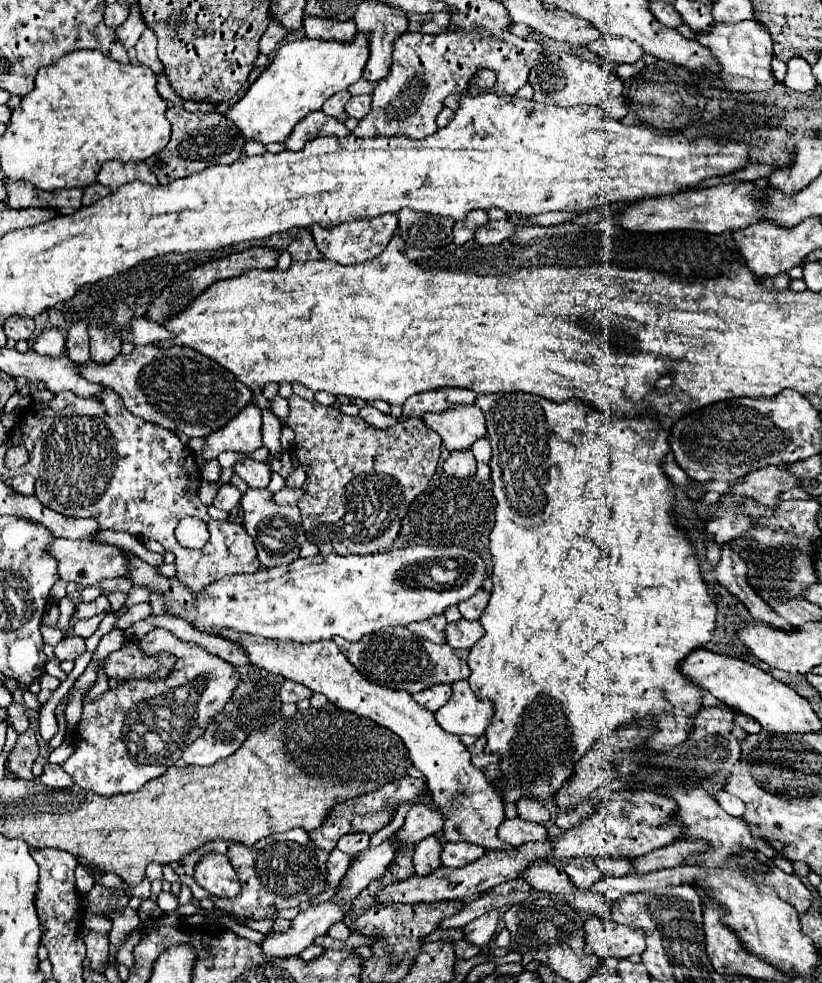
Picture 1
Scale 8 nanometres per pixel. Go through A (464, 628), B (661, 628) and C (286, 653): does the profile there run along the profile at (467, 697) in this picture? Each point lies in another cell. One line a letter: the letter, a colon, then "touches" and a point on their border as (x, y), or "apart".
A: apart
B: touches (483, 698)
C: touches (443, 728)

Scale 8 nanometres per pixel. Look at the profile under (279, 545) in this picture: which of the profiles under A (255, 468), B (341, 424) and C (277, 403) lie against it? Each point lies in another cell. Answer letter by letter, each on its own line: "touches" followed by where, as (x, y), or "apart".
A: touches (257, 488)
B: touches (301, 521)
C: apart

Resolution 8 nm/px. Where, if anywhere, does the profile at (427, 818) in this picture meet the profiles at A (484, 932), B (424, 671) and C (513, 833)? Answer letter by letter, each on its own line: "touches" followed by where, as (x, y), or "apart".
A: apart
B: apart
C: apart

